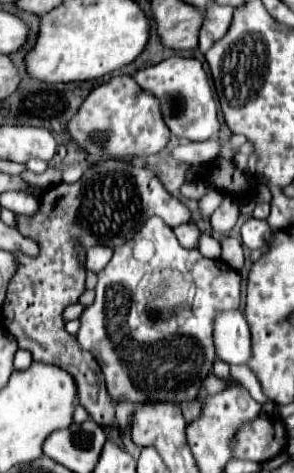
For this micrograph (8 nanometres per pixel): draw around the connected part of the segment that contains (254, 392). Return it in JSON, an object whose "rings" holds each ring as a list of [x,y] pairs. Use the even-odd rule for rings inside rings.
{"rings":[[[235,365],[235,367],[231,367],[231,375],[251,393],[251,397],[253,397],[257,403],[261,403],[261,405],[267,405],[267,403],[269,403],[269,399],[265,397],[263,389],[261,389],[261,383],[257,381],[257,375],[255,375],[249,367]]]}

